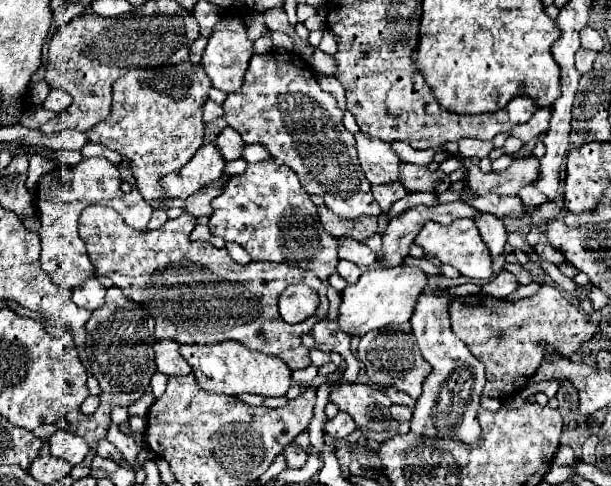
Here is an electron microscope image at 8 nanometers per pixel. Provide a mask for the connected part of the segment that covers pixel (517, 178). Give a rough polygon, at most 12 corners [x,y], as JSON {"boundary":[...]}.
{"boundary":[[462,157],[473,193],[517,195],[539,179],[537,157],[517,157],[503,173],[483,173]]}

